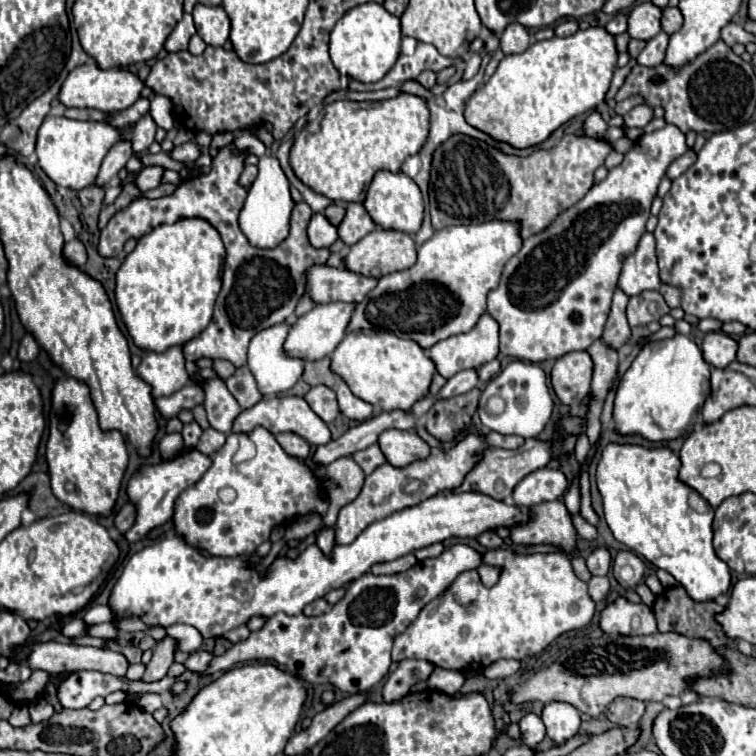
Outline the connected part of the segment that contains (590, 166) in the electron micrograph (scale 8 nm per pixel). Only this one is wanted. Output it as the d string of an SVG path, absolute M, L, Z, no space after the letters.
M453 134L433 152L433 166L429 180L429 210L431 210L433 228L441 230L453 224L481 224L491 220L505 220L505 222L517 222L521 238L529 238L539 230L547 228L551 218L555 218L559 210L565 210L567 206L573 206L579 198L583 198L583 194L595 184L593 172L605 162L605 156L609 152L611 146L605 140L567 134L555 148L551 150L537 148L533 154L521 158L505 154L481 140L473 140L463 134Z

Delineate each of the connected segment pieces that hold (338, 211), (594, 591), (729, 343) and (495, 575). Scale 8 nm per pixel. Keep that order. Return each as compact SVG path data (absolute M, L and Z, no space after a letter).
M329 204L323 214L325 214L325 218L327 218L333 226L339 226L341 220L343 220L343 216L345 216L345 208L339 206L339 204Z
M593 576L589 582L589 596L599 602L607 596L609 592L609 578L607 576Z
M709 332L701 344L705 360L715 368L725 368L737 358L739 344L725 332Z
M481 564L477 570L479 570L479 576L481 576L481 580L483 580L485 586L493 586L499 580L499 570L495 570L493 566Z

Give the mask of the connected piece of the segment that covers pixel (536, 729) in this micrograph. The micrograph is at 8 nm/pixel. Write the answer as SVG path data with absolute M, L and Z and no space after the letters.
M529 712L521 718L519 728L521 728L523 744L527 744L527 746L537 746L545 738L545 726L543 726L541 718L533 712Z

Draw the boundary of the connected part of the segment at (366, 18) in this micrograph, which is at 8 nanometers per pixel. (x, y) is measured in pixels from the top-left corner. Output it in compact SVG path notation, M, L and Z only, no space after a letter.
M365 2L355 8L351 8L331 30L331 42L329 42L329 54L335 64L335 68L361 82L377 82L381 80L387 70L395 64L399 58L401 48L401 26L399 18L389 14L381 4L377 2Z

